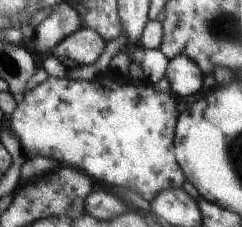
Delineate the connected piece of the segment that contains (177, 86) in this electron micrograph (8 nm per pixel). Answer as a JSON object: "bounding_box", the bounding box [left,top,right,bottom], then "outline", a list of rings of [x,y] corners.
{"bounding_box":[164,53,209,99],"outline":[[[182,53],[168,61],[164,77],[168,79],[169,92],[178,99],[196,95],[200,89],[209,83],[198,64]]]}

